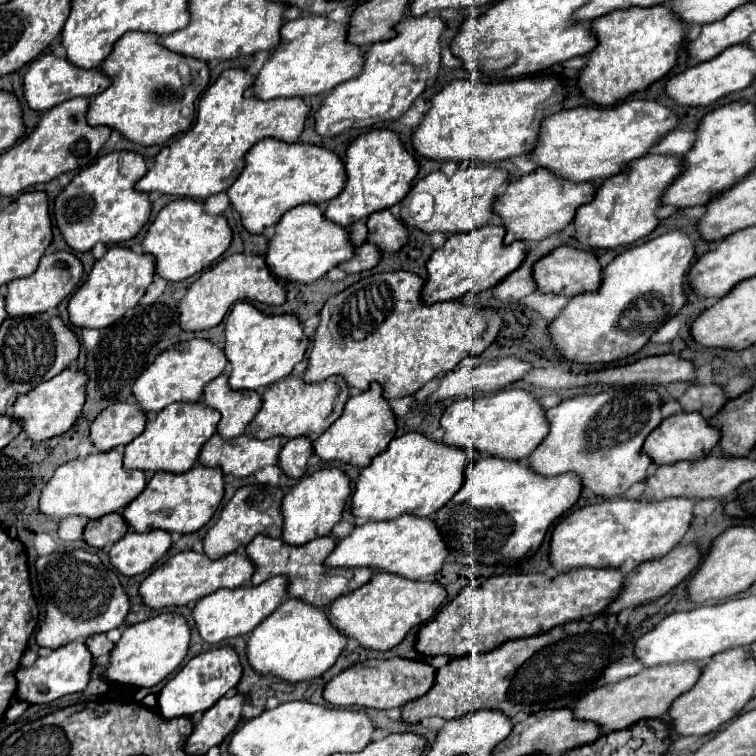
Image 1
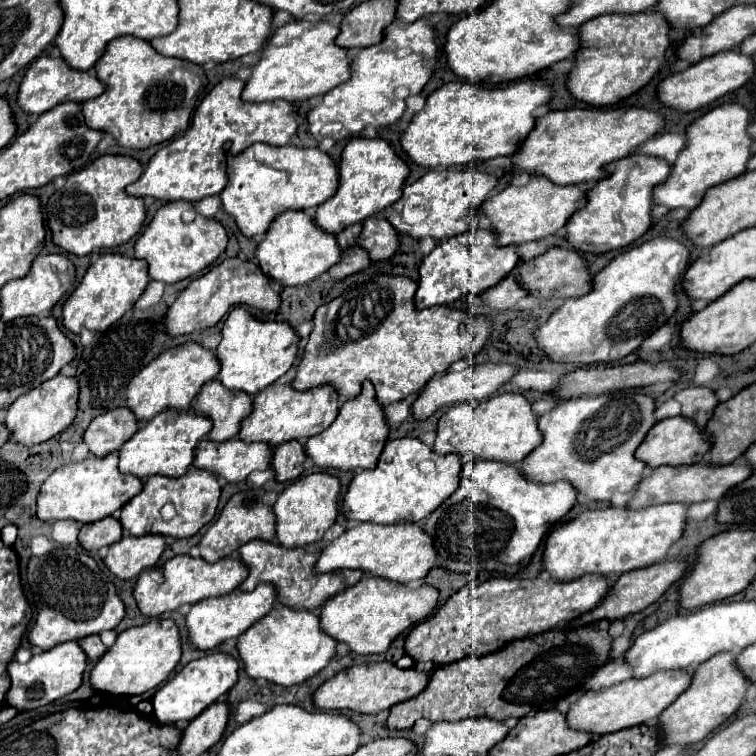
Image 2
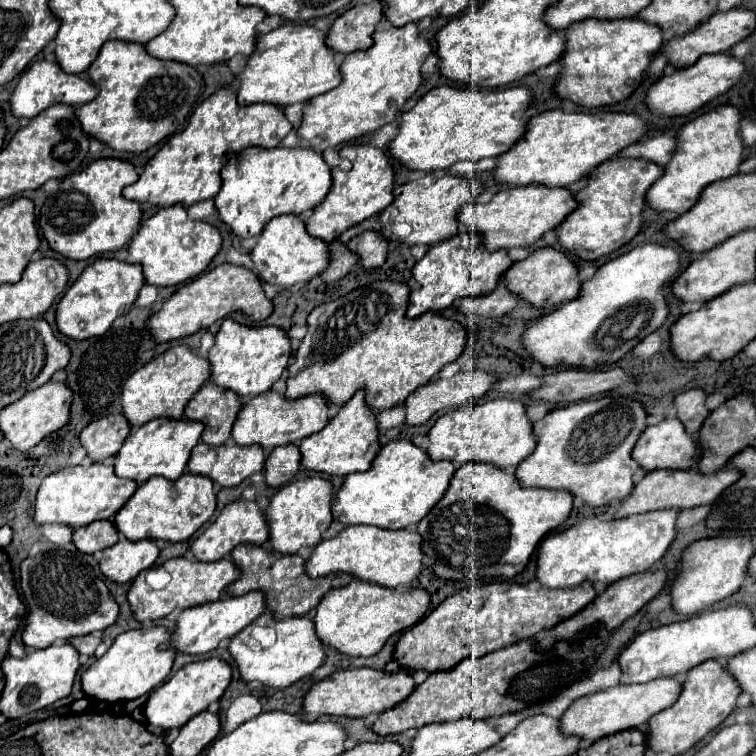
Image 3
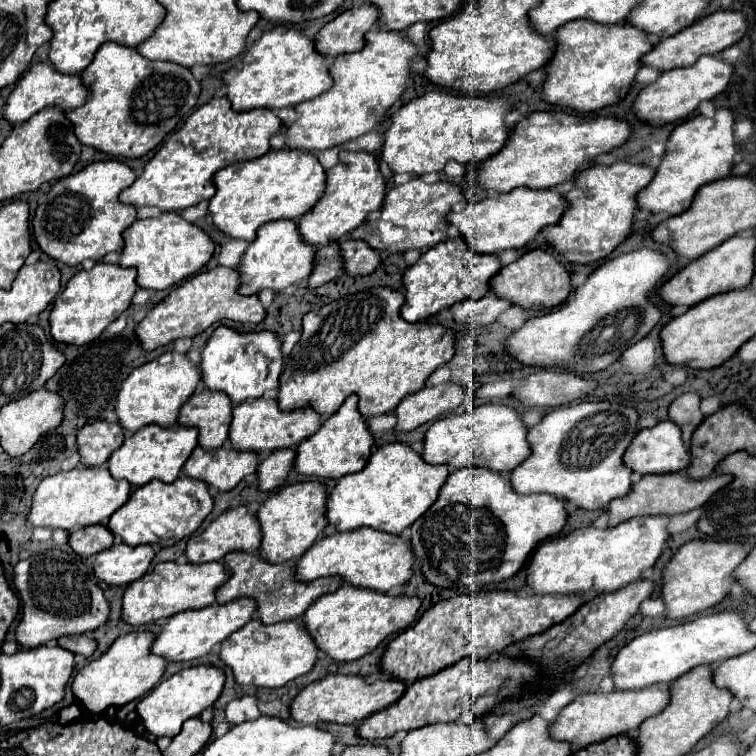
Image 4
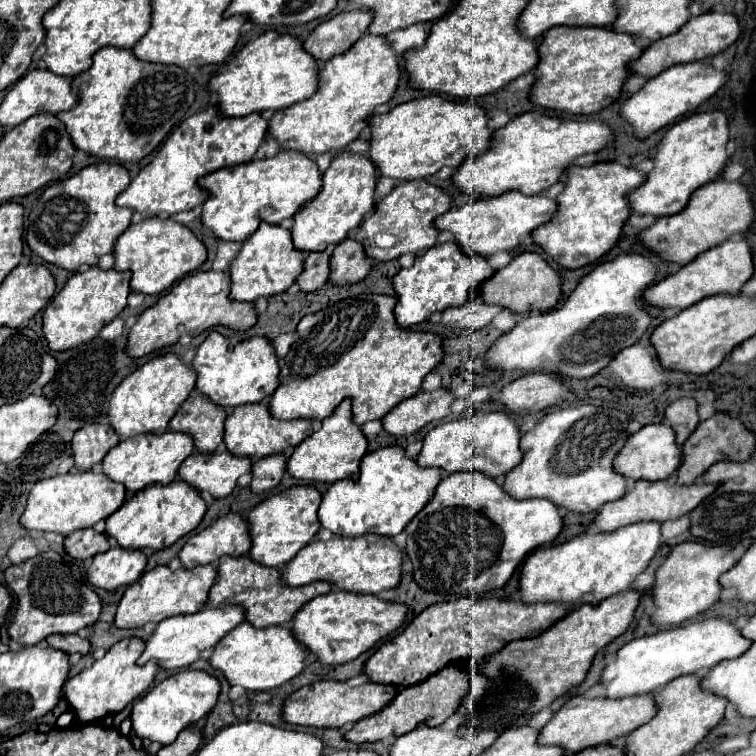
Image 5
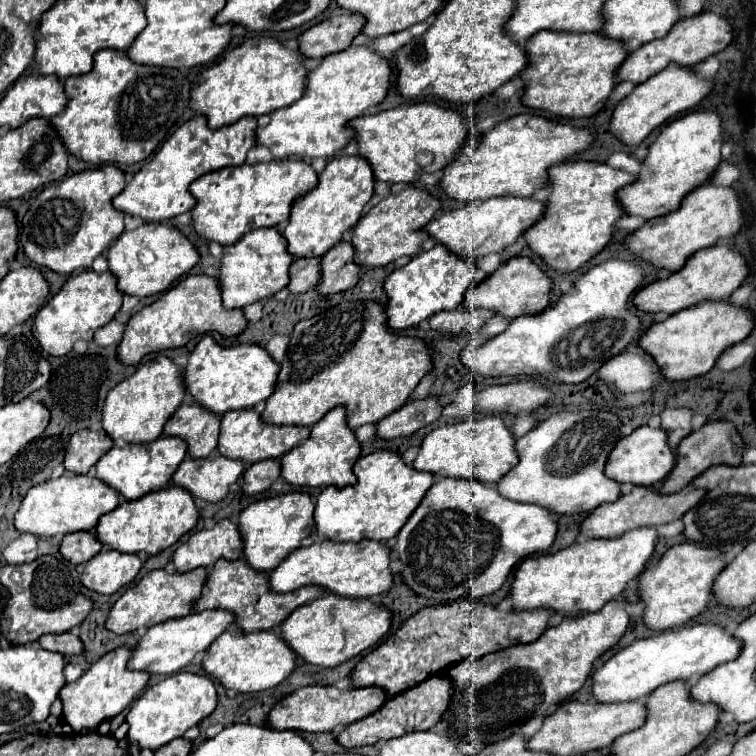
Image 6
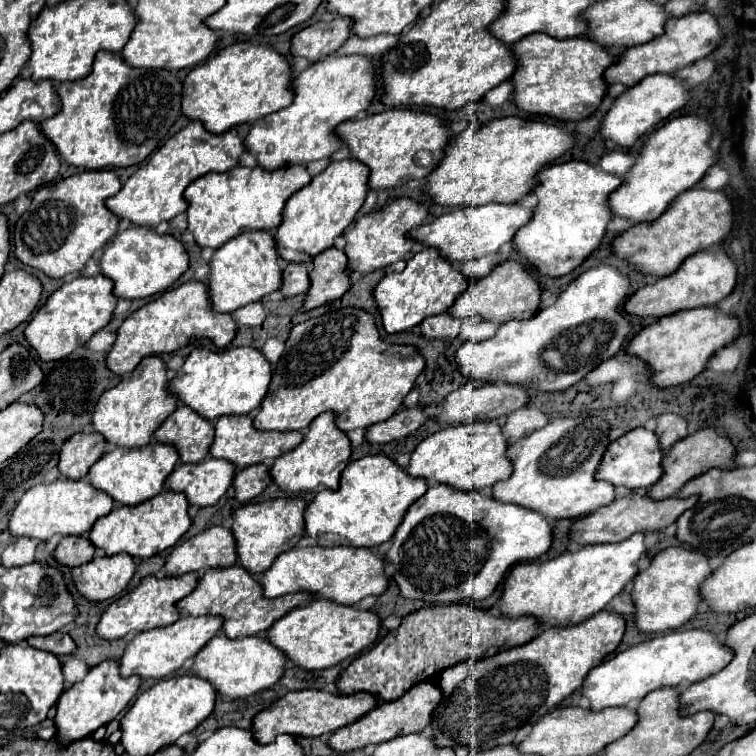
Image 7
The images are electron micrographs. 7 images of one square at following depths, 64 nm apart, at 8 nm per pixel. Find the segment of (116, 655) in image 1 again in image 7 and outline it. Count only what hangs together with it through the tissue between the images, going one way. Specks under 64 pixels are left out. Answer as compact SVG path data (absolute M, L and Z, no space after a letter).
M106 660L106 662L90 668L86 678L82 682L74 684L70 690L66 690L56 704L56 716L54 716L56 742L70 744L74 740L88 738L100 726L106 726L108 722L112 722L136 696L140 682L142 680L138 676L120 678L118 676L118 662L114 662L114 660Z

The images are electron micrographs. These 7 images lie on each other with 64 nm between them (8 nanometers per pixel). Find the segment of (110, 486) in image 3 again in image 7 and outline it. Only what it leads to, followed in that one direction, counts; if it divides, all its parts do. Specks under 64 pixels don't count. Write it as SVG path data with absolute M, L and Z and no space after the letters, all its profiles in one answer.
M58 478L52 484L38 484L30 488L16 508L10 514L8 530L12 536L26 536L36 538L40 542L50 540L54 534L60 536L84 536L90 532L94 522L106 516L112 510L114 502L104 492L94 492L88 480L66 480Z

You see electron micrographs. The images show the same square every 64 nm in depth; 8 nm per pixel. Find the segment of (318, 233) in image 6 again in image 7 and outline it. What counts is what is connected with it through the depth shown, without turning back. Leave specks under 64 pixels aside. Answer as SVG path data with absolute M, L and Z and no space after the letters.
M356 160L332 162L324 172L312 178L312 182L288 198L282 210L282 224L274 232L274 242L278 246L278 256L286 262L306 264L308 256L314 258L322 250L334 244L334 238L344 232L348 224L354 222L358 210L362 208L368 192L366 184L368 168Z

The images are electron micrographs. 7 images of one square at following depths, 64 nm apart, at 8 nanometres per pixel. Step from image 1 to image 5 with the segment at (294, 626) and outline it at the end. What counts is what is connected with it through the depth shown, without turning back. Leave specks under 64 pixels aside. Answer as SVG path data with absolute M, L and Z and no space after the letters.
M242 622L214 646L208 662L214 670L220 670L224 674L230 686L242 686L244 690L262 692L272 690L302 672L306 656L308 652L294 640L294 634L288 626L270 626L258 630Z

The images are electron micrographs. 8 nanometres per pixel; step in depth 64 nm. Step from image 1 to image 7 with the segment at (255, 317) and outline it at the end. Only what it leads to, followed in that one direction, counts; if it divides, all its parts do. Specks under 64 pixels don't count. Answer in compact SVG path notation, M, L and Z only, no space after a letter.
M196 348L168 382L168 392L176 394L178 402L212 422L220 416L242 416L256 410L268 392L270 378L270 364L254 348L224 348L214 352Z

